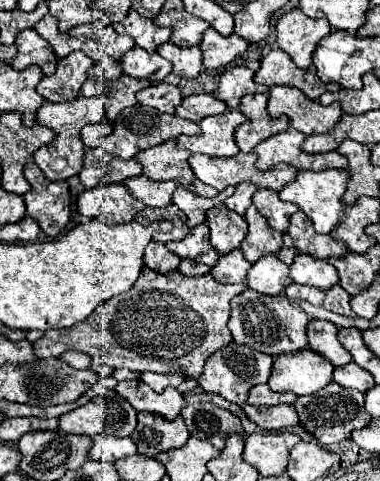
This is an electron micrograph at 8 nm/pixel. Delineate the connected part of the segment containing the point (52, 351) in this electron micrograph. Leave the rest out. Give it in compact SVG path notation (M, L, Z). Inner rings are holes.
M143 267L129 293L107 299L87 321L69 327L67 331L45 331L43 337L33 343L33 349L39 359L59 357L69 349L87 353L113 369L165 373L169 367L181 367L187 375L197 377L201 375L207 357L233 341L231 331L225 327L231 311L229 301L243 289L243 283L221 285L209 273L189 277L175 269L163 275Z

